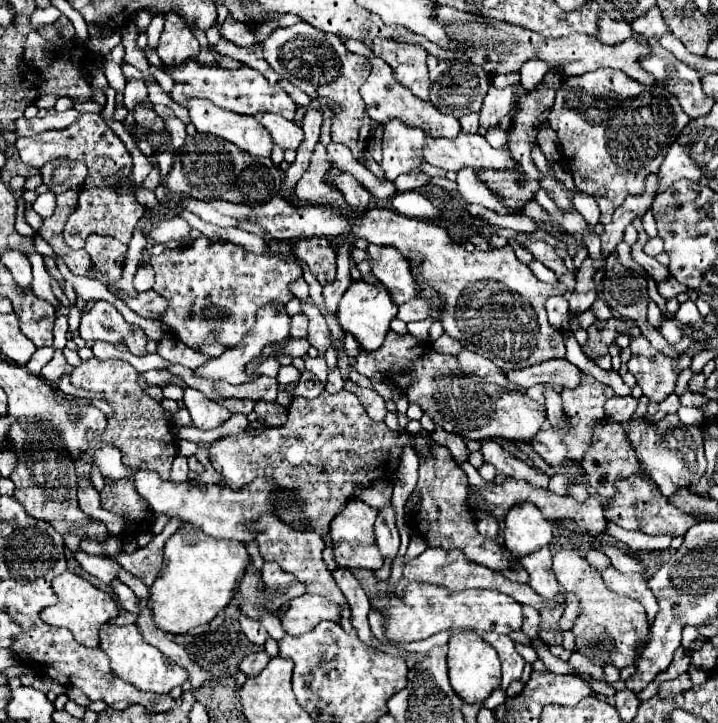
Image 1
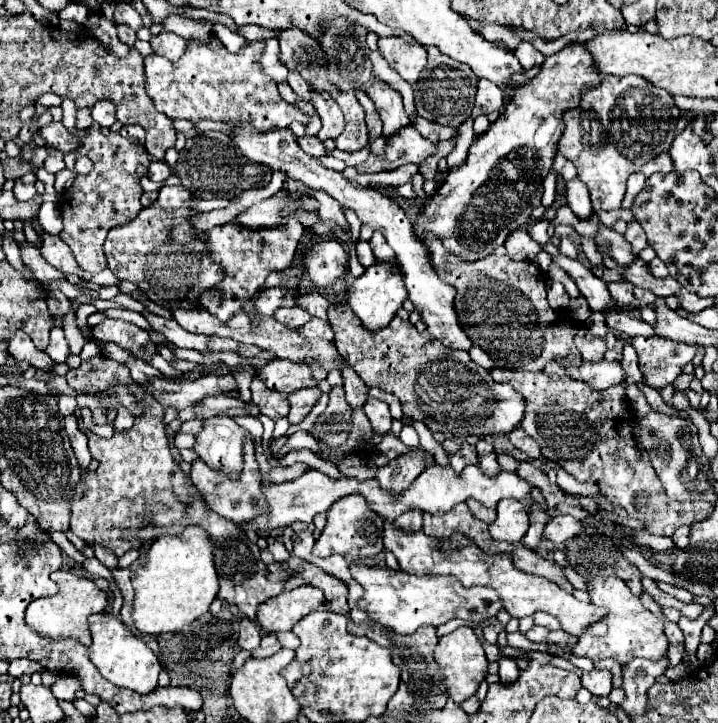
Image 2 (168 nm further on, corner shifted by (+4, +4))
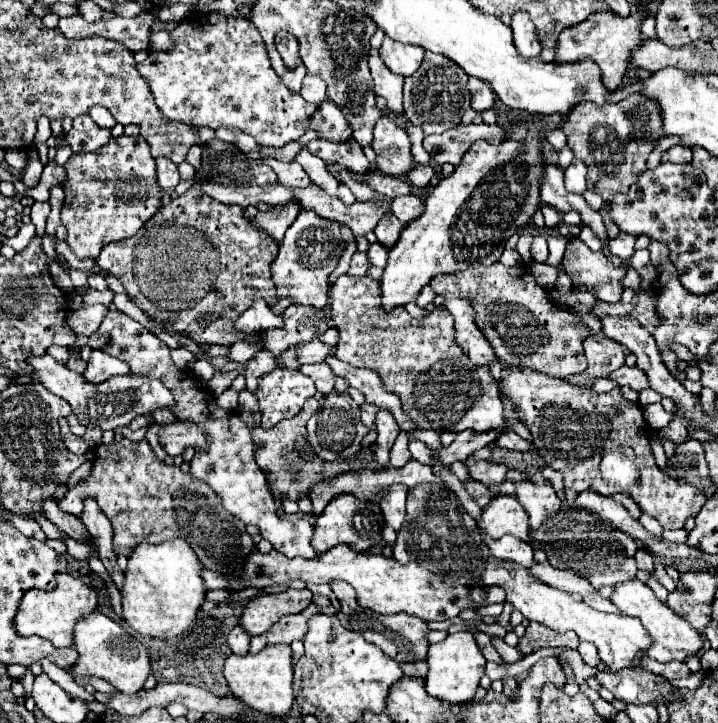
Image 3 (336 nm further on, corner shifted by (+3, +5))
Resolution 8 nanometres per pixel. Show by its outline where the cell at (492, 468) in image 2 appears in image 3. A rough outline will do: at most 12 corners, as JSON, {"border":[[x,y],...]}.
{"border":[[508,471],[532,529],[562,509],[550,485],[536,485],[520,471]]}

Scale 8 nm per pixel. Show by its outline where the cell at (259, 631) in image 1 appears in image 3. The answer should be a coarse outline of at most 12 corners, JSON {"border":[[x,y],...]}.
{"border":[[234,627],[226,645],[234,655],[246,655],[250,635],[242,627]]}

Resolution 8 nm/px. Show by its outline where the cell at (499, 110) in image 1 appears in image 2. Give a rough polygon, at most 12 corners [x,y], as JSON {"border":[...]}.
{"border":[[479,80],[471,118],[501,110],[503,88]]}

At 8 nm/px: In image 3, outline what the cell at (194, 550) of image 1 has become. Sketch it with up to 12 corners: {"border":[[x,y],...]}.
{"border":[[176,537],[140,543],[124,571],[122,619],[168,639],[204,603],[202,563]]}

